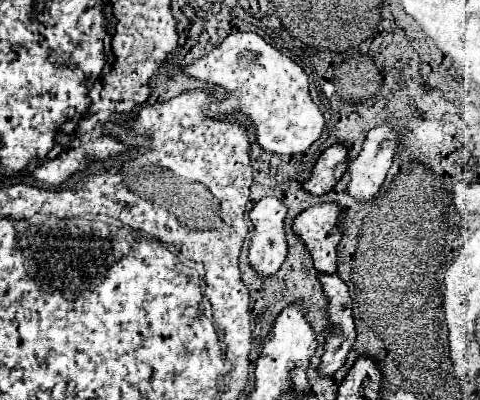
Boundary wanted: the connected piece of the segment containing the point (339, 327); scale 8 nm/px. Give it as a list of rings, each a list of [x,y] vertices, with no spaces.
[[[321,273],[319,281],[325,289],[325,295],[329,297],[329,331],[319,373],[333,375],[345,363],[357,335],[353,319],[353,299],[349,297],[345,281],[337,273]]]

